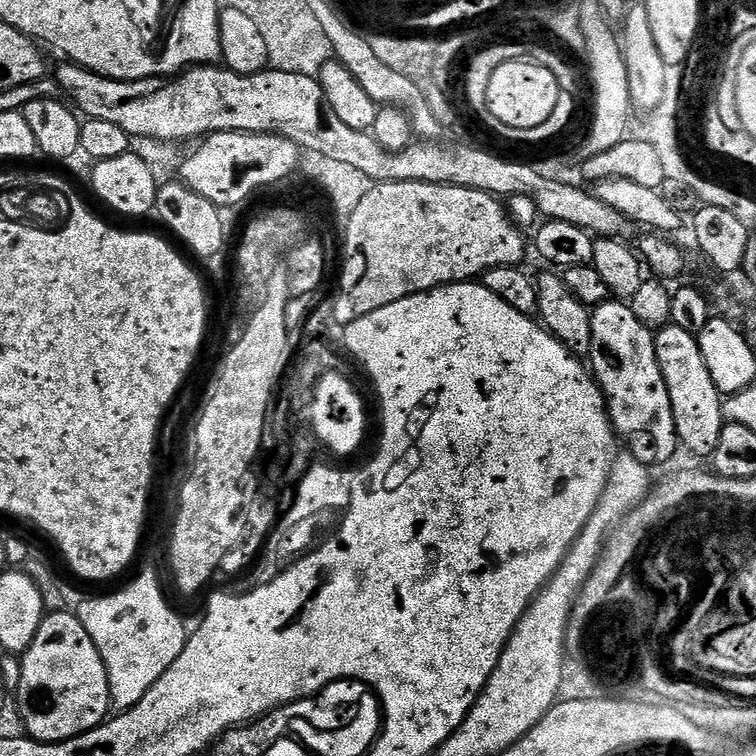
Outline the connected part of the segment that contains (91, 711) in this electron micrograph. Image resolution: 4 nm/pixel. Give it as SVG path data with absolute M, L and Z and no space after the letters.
M75 611L47 613L38 626L33 641L22 653L20 664L21 681L14 693L14 703L20 712L24 731L31 739L38 740L41 744L57 744L86 734L109 719L112 695L104 659L102 654L98 654L98 646L94 646L90 634L86 634L86 626L82 626Z

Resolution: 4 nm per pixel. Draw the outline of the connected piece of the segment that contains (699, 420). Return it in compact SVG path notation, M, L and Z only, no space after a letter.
M669 324L667 328L655 333L656 357L662 370L662 378L666 382L666 390L670 394L670 406L674 410L674 426L680 439L683 451L693 452L696 456L710 458L714 450L718 450L718 438L722 438L722 430L726 423L724 419L724 400L718 386L714 386L714 378L710 378L710 370L702 358L702 350L697 333L678 330L678 326Z

